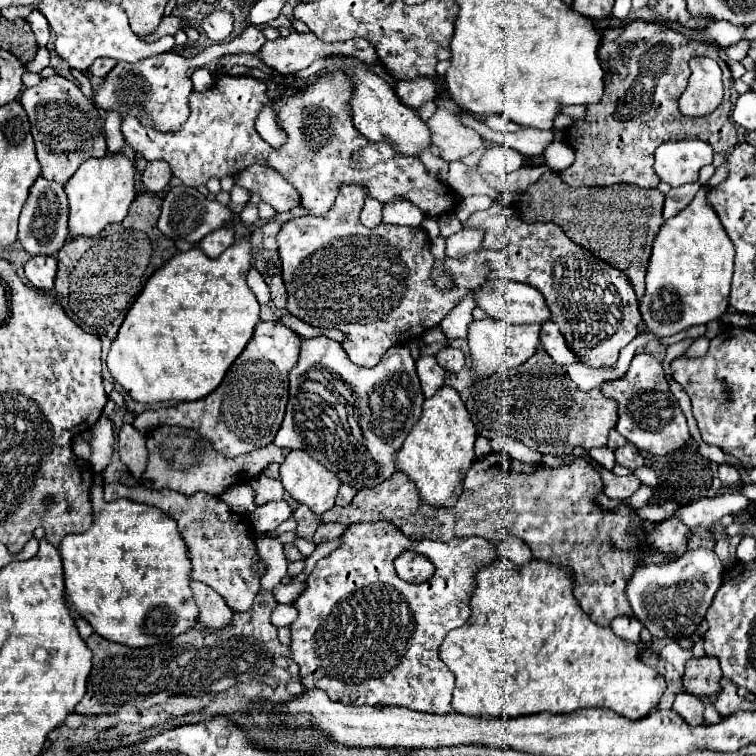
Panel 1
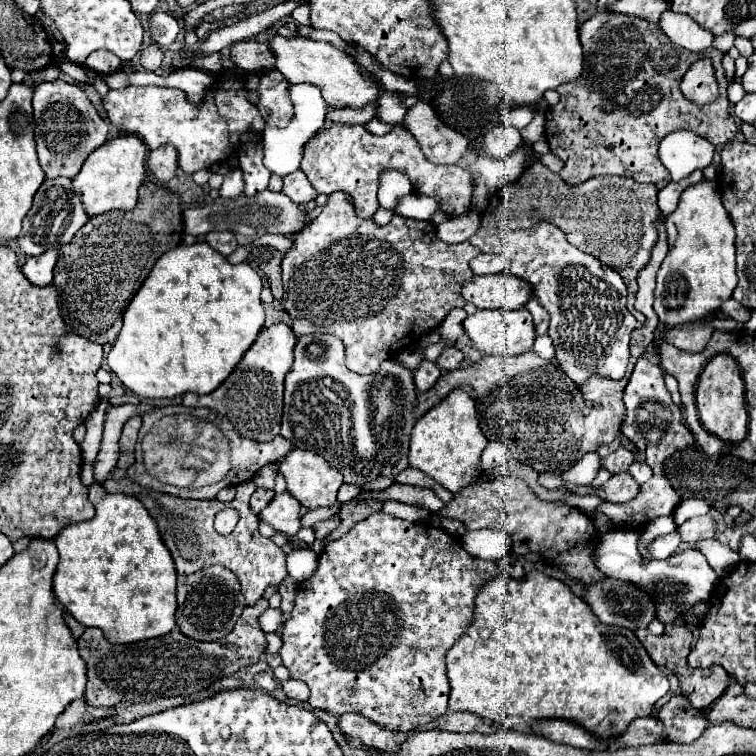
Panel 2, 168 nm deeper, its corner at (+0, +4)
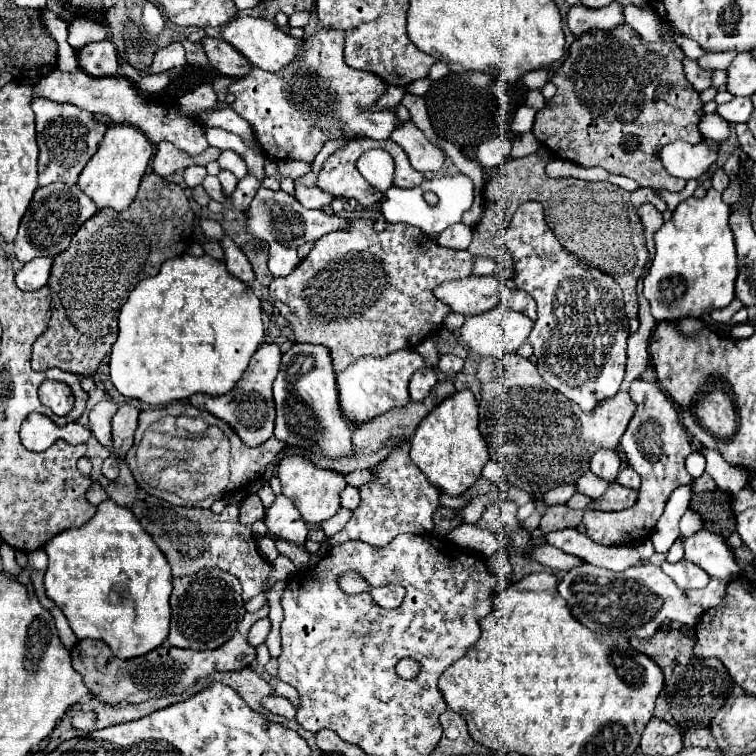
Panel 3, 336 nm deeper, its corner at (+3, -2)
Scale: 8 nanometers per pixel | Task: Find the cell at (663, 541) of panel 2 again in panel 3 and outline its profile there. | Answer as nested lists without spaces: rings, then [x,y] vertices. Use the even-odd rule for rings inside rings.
[[[701,529],[695,535],[683,539],[685,559],[699,565],[709,577],[721,579],[725,583],[739,577],[739,565],[735,563],[733,551],[725,545],[719,533]]]

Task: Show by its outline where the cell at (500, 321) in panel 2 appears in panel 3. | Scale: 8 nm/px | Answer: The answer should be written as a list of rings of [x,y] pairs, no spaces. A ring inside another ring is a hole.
[[[501,303],[487,313],[465,317],[465,323],[459,329],[459,335],[461,335],[461,341],[473,353],[477,353],[481,357],[501,357],[501,355],[517,353],[519,345],[523,345],[525,339],[529,337],[531,329],[533,329],[533,321],[527,315],[513,311],[507,303]]]

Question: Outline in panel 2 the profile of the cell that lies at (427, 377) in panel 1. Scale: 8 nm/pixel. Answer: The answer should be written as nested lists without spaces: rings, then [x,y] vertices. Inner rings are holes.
[[[422,361],[418,365],[418,369],[414,371],[414,383],[416,383],[416,389],[418,391],[428,391],[440,377],[440,369],[436,363],[432,361]]]

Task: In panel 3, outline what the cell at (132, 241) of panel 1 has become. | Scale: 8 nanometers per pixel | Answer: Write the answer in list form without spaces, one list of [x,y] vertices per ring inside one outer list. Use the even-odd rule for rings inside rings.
[[[149,173],[141,179],[139,193],[125,211],[113,211],[113,209],[101,209],[79,233],[75,233],[75,241],[71,241],[71,249],[67,253],[59,253],[59,257],[53,259],[53,269],[49,277],[49,289],[51,289],[51,325],[47,333],[43,333],[35,345],[33,345],[33,357],[31,367],[35,371],[45,371],[49,367],[59,367],[63,371],[71,373],[83,373],[93,375],[99,367],[99,363],[111,353],[111,345],[117,339],[117,317],[119,309],[125,305],[129,293],[135,289],[135,285],[151,275],[157,275],[161,265],[171,259],[183,255],[191,245],[191,231],[193,231],[193,211],[189,207],[189,199],[185,191],[171,181],[165,181],[163,177]]]

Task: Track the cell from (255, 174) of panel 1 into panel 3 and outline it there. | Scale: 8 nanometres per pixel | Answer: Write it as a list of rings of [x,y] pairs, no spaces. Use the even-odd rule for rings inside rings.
[[[319,153],[319,159],[315,161],[313,171],[307,173],[307,175],[303,175],[303,177],[299,177],[299,179],[295,179],[295,193],[293,195],[295,195],[295,199],[301,205],[305,205],[309,209],[321,209],[321,207],[329,205],[331,199],[333,199],[329,193],[319,191],[317,185],[315,185],[315,177],[317,177],[317,171],[321,169],[323,159],[327,159],[327,155],[325,153]]]

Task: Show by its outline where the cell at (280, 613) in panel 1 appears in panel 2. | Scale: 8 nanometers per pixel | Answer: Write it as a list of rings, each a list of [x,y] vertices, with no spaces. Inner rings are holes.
[[[268,609],[260,615],[260,627],[264,633],[272,633],[278,629],[280,625],[280,619],[282,619],[282,611],[280,609]]]

